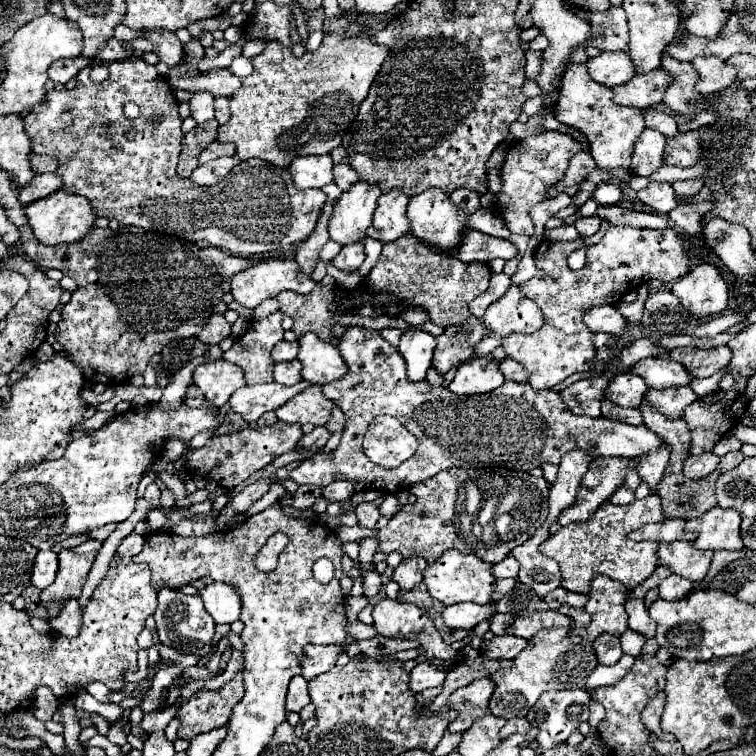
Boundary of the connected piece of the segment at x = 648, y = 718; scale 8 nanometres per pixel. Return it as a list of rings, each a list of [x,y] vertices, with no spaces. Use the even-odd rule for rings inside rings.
[[[658,692],[658,696],[654,696],[654,700],[650,700],[650,704],[646,704],[646,708],[642,710],[642,724],[652,734],[656,734],[660,740],[674,742],[676,738],[672,738],[668,732],[662,732],[662,728],[660,728],[660,716],[662,716],[664,704],[666,704],[666,694],[664,692]]]

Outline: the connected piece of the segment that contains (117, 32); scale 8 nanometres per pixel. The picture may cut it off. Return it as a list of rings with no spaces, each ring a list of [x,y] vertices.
[[[120,24],[114,29],[114,34],[113,37],[118,39],[118,40],[126,40],[130,41],[132,39],[144,39],[144,31],[143,30],[138,30],[138,31],[133,31],[132,29]]]

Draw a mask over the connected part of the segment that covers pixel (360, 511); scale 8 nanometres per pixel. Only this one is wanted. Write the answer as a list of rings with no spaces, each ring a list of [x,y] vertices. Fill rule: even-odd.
[[[364,502],[364,504],[358,504],[356,506],[356,514],[360,518],[360,526],[366,526],[366,528],[374,528],[378,518],[380,518],[380,512],[376,508],[374,502]]]

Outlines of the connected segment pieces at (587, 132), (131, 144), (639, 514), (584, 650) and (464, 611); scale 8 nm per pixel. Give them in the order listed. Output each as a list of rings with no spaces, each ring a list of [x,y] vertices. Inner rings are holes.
[[[568,64],[558,88],[556,118],[562,124],[574,126],[590,142],[590,154],[598,168],[630,168],[634,142],[644,130],[644,114],[632,106],[618,106],[612,102],[612,88],[594,82],[584,64]]]
[[[130,58],[124,62],[102,62],[108,66],[110,76],[94,84],[88,78],[88,68],[84,68],[76,78],[78,84],[72,90],[52,90],[46,92],[46,100],[42,106],[34,108],[32,114],[24,118],[24,126],[28,136],[32,138],[32,152],[46,154],[60,162],[58,176],[62,178],[62,190],[68,194],[86,196],[96,216],[116,218],[122,226],[140,226],[146,230],[174,234],[178,238],[186,238],[190,242],[208,240],[212,246],[236,256],[276,256],[278,244],[296,244],[304,242],[316,226],[320,208],[328,200],[322,190],[298,190],[292,184],[292,178],[286,168],[278,168],[264,160],[252,158],[246,162],[238,162],[232,172],[220,184],[206,188],[198,186],[190,180],[184,180],[176,174],[178,156],[182,150],[182,118],[178,114],[178,102],[172,86],[164,76],[156,72],[154,66],[146,64],[142,58]],[[126,102],[134,102],[140,106],[140,116],[130,120],[124,116],[122,108]],[[152,116],[160,116],[160,122],[154,124]],[[128,132],[136,132],[132,140],[126,138]]]
[[[656,494],[634,500],[626,506],[614,506],[610,502],[604,502],[586,522],[560,528],[540,546],[540,550],[544,556],[558,560],[562,568],[562,588],[570,592],[588,594],[590,582],[598,574],[620,580],[628,590],[634,590],[656,570],[658,542],[630,542],[628,534],[648,522],[660,522],[662,518],[662,506]]]
[[[566,628],[540,630],[514,660],[512,668],[498,670],[491,679],[496,690],[490,698],[490,712],[500,718],[524,718],[526,712],[536,704],[536,700],[548,690],[576,690],[584,688],[586,678],[596,668],[596,654],[588,640],[572,636]]]
[[[462,602],[462,604],[452,604],[446,606],[442,612],[444,622],[450,628],[464,628],[464,630],[472,630],[476,628],[480,622],[490,620],[496,614],[494,604],[472,604],[472,602]]]

